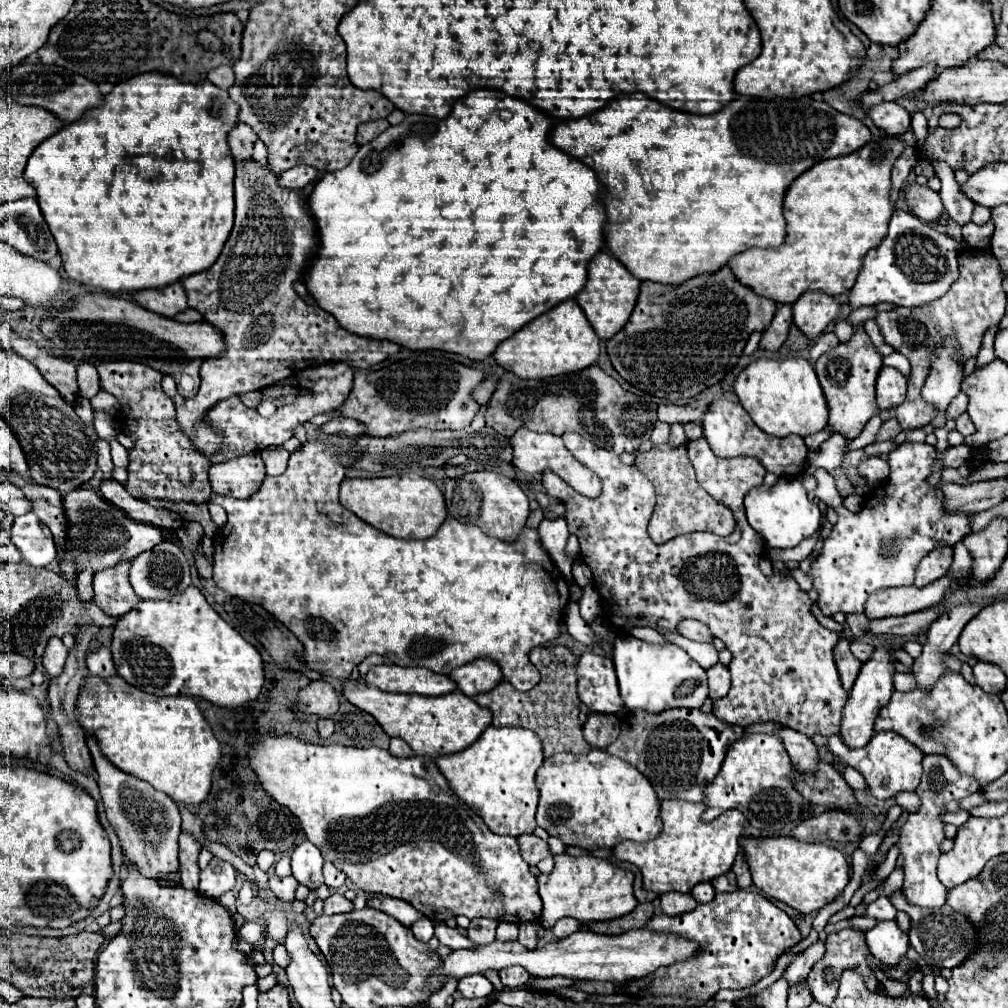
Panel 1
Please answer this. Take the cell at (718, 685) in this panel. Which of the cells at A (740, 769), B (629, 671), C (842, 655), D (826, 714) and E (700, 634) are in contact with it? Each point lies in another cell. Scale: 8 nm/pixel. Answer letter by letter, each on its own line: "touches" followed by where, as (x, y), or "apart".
A: apart
B: touches (707, 683)
C: apart
D: touches (730, 684)
E: apart

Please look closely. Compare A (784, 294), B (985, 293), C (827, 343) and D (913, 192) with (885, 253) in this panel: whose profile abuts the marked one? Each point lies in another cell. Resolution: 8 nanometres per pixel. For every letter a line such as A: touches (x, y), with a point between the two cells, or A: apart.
A: touches (872, 248)
B: touches (945, 293)
C: apart
D: touches (919, 217)

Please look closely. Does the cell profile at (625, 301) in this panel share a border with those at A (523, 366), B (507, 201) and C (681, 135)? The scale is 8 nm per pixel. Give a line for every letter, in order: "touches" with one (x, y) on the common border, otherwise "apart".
A: touches (587, 319)
B: touches (587, 272)
C: touches (623, 264)

